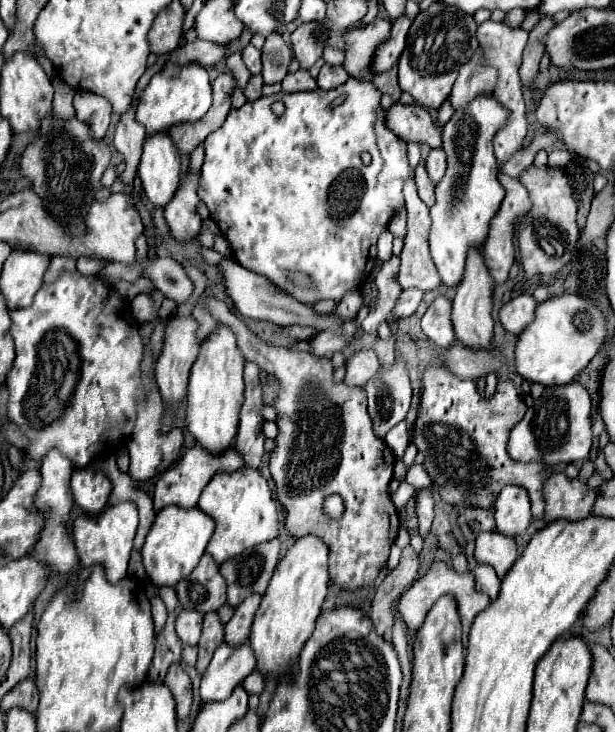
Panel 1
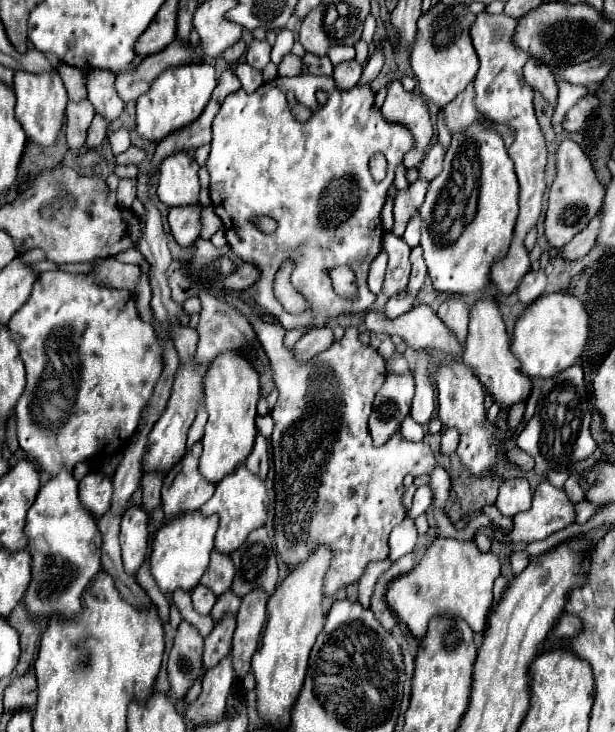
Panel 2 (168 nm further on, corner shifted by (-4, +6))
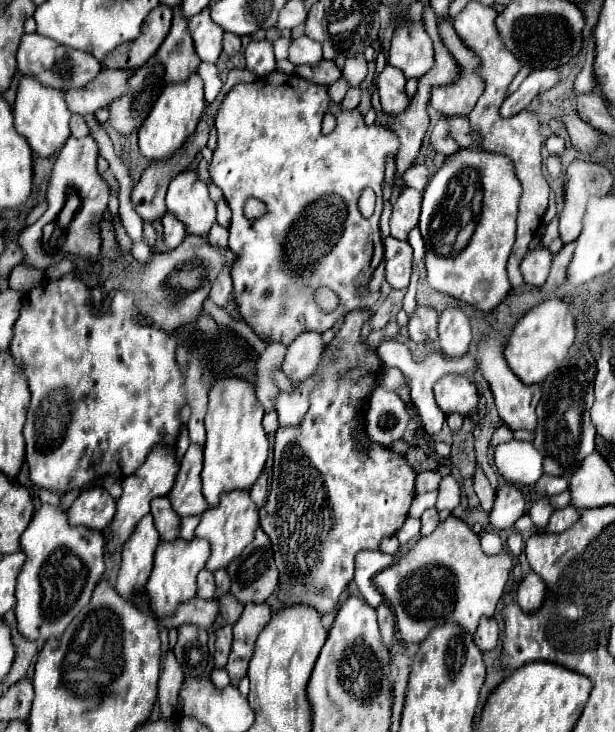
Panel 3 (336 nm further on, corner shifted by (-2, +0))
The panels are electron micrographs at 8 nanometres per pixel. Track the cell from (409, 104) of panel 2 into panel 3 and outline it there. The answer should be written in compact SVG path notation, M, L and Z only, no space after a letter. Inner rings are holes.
M386 65L382 73L378 75L378 95L380 95L380 105L388 113L400 113L408 107L410 97L404 91L406 77L400 73L400 69Z

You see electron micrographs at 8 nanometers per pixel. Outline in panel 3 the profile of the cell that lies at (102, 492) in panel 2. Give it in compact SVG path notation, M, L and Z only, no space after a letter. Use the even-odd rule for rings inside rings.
M96 487L90 491L82 491L78 499L70 505L68 523L76 527L82 525L94 531L102 531L112 521L114 511L116 511L116 503L112 495L106 489Z

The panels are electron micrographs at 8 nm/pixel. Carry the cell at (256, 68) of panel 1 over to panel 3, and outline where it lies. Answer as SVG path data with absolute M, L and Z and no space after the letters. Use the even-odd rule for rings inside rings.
M266 39L264 41L250 41L244 51L244 57L246 57L246 67L250 71L254 71L258 77L264 77L276 69L272 43Z

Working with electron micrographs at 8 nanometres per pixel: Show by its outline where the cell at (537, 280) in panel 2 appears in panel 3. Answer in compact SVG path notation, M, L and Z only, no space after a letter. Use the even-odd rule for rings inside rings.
M540 241L536 249L530 249L520 265L522 269L522 275L524 275L524 281L530 283L530 285L544 285L546 277L548 277L548 271L550 271L550 263L552 263L552 253L550 249Z

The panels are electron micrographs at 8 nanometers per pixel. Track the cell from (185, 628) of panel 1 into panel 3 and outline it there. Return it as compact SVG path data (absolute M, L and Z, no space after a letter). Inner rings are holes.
M208 569L198 573L198 597L200 599L214 599L214 577Z

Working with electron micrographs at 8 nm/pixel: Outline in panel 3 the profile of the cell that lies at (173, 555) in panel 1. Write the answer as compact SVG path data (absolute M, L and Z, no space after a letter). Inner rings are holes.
M198 537L192 541L184 541L184 539L162 541L158 545L156 555L154 555L154 571L146 585L146 593L148 593L150 605L152 605L150 611L154 613L156 619L174 615L174 611L178 609L180 603L196 597L196 575L206 565L208 553L210 553L208 541L198 539Z

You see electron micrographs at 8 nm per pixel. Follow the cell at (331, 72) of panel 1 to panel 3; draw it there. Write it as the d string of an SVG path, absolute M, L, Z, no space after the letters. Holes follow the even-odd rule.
M342 77L340 81L336 81L334 85L330 85L330 87L328 87L328 95L330 95L332 103L340 103L340 101L344 99L346 91L348 91L348 83L346 83L346 79L344 79L344 77Z

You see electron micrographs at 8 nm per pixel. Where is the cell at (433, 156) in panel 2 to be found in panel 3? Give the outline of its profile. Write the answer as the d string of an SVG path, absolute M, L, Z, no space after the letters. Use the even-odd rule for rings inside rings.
M416 163L410 169L406 169L406 173L402 177L404 177L406 187L418 189L418 191L422 191L428 185L428 179L430 179L428 169L424 165L416 165Z

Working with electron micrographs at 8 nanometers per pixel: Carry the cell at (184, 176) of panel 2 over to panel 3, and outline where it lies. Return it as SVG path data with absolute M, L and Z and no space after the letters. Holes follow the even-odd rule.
M192 169L174 177L168 187L166 205L192 235L208 237L210 227L216 223L216 205L208 197L208 185Z

